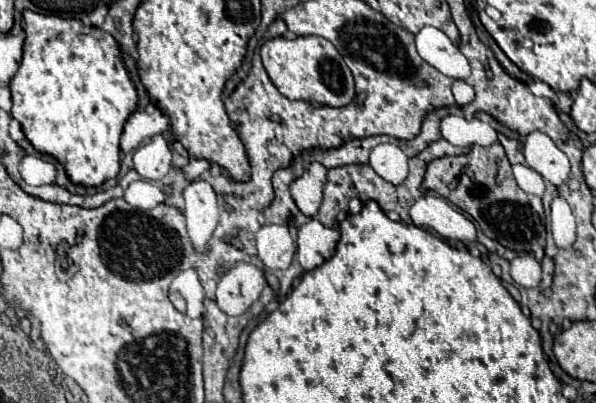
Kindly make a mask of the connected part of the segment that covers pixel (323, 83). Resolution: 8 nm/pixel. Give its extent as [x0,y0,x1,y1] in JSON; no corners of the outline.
[260,36,354,106]

